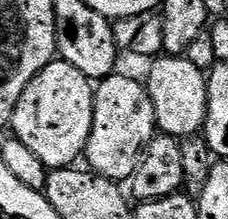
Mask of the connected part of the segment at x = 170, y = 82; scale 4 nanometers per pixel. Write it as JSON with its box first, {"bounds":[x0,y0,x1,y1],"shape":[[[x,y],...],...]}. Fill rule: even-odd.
{"bounds":[146,55,208,138],"shape":[[[161,55],[148,72],[146,87],[154,106],[157,129],[165,136],[183,138],[203,129],[208,113],[208,77],[205,69],[194,66],[184,56]]]}

